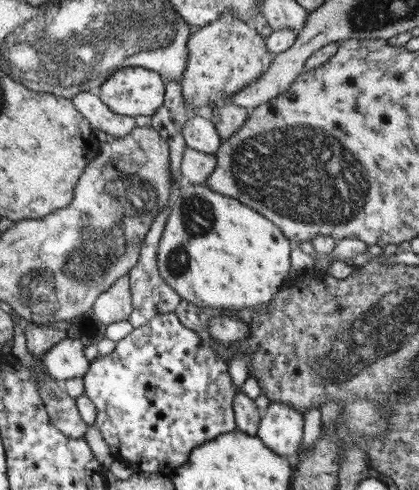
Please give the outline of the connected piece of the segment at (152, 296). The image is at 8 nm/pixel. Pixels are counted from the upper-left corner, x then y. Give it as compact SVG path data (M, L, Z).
M170 203L163 209L160 209L146 233L144 233L143 241L140 243L140 251L138 251L138 261L133 265L128 276L128 289L131 292L131 312L128 313L128 323L133 328L140 327L151 320L156 315L173 312L178 305L179 297L162 278L158 275L158 268L156 268L156 249L160 236L166 221L166 216L170 213Z

